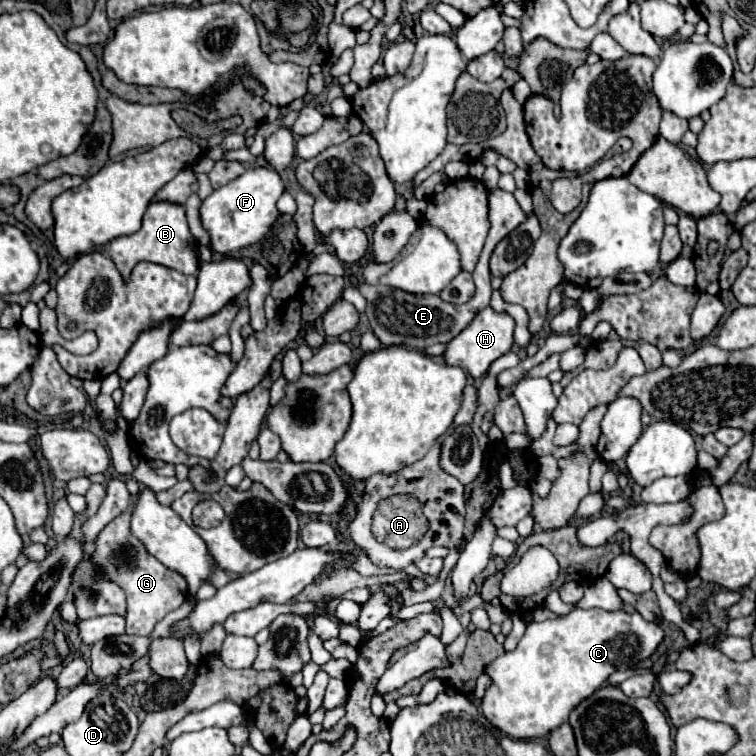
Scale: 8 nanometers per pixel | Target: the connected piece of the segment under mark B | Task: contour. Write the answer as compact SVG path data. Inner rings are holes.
M154 201L148 205L142 227L134 235L118 237L108 245L108 257L116 263L122 279L130 279L130 271L138 261L152 261L158 265L166 265L170 269L176 269L186 275L198 273L198 255L196 255L196 243L188 231L186 215L182 205L166 203L166 201Z

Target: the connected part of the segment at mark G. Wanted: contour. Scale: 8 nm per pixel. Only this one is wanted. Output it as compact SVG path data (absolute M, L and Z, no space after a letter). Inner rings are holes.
M124 511L114 521L110 521L96 539L94 561L106 569L108 577L114 579L128 597L126 613L126 633L128 635L148 635L158 621L162 621L172 609L180 607L186 599L188 585L186 579L164 567L156 557L152 557L144 545L130 533L130 513Z

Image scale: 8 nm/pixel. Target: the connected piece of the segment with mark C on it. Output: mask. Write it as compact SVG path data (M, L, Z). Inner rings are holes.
M576 607L568 615L548 619L542 623L528 623L524 637L518 647L510 653L504 653L496 661L492 661L486 671L492 677L492 685L488 687L482 699L482 711L486 719L498 727L502 733L508 733L514 739L530 739L542 737L554 731L558 725L568 721L570 711L588 699L598 687L604 685L608 675L614 671L626 671L638 661L648 659L658 645L664 641L664 629L656 621L646 621L638 611L604 611L604 609L582 609Z

